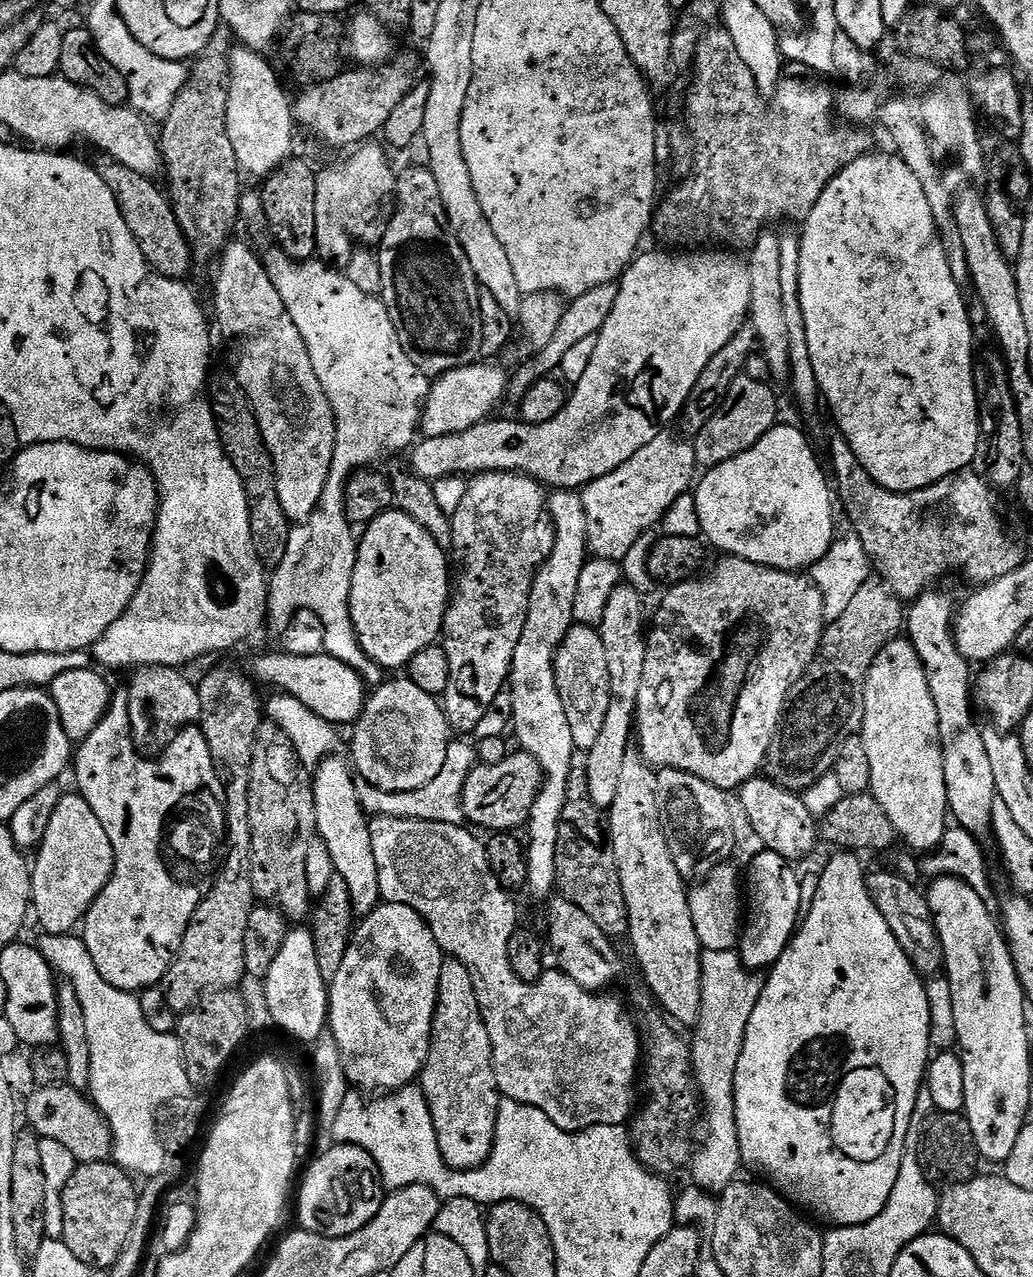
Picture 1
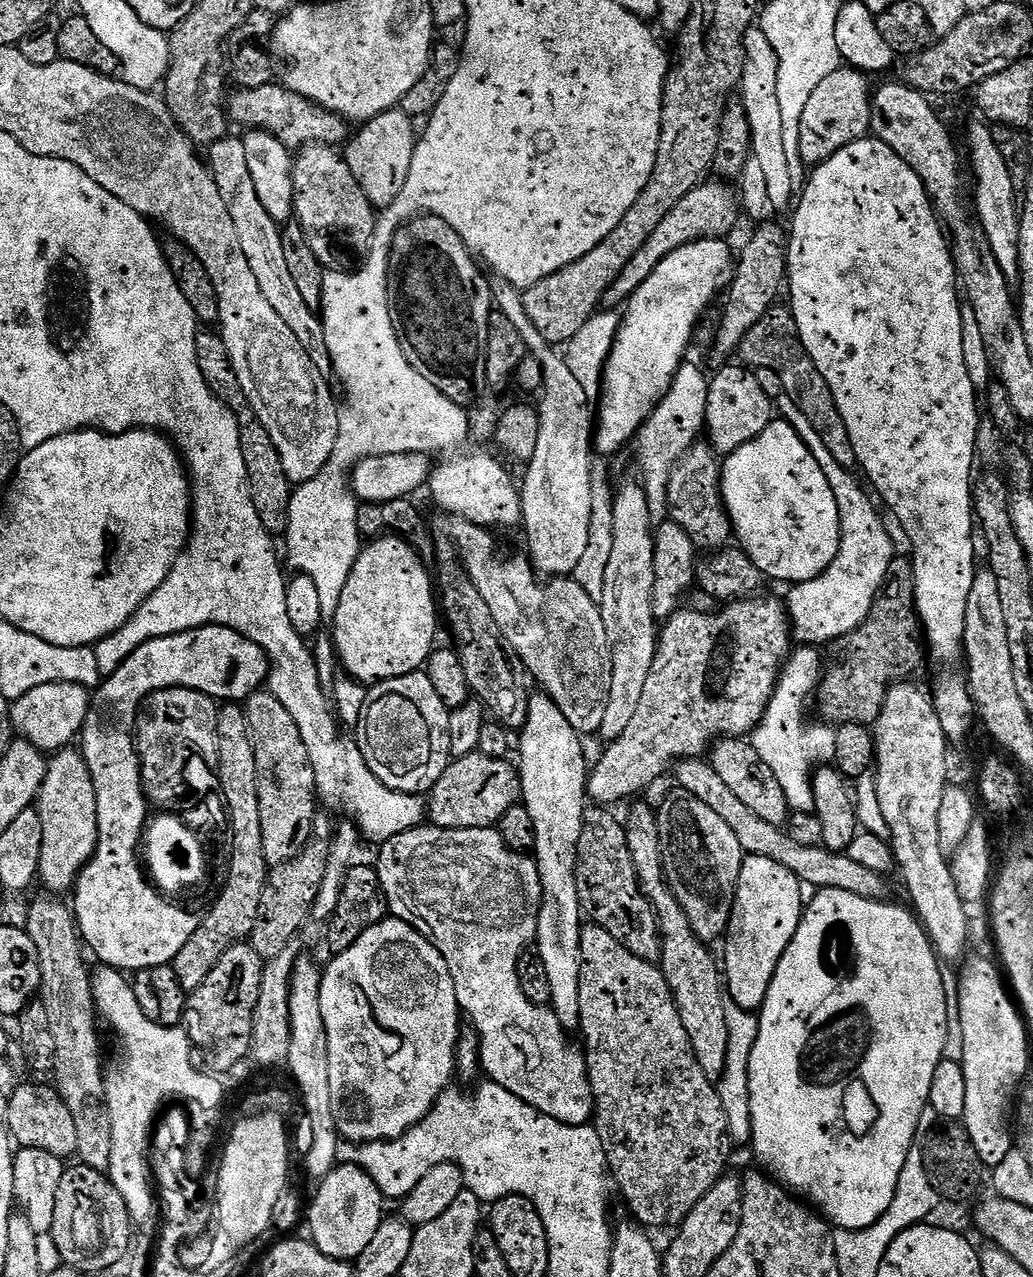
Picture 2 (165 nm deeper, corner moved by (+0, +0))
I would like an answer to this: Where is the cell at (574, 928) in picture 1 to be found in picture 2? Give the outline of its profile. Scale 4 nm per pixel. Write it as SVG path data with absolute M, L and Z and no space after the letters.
M591 922L585 923L580 930L580 989L578 990L578 1006L580 1007L580 1027L578 1029L579 1035L584 1035L584 1044L582 1043L583 1051L588 1057L588 1077L590 1078L590 1086L594 1094L594 1102L596 1103L596 1110L594 1113L594 1127L596 1133L602 1138L602 1150L608 1159L608 1170L611 1179L620 1187L620 1192L624 1195L624 1200L628 1203L628 1208L633 1212L635 1219L639 1221L645 1229L653 1230L652 1228L664 1228L667 1224L671 1226L679 1226L690 1214L690 1210L694 1210L694 1206L698 1206L698 1202L710 1190L710 1186L714 1186L720 1181L721 1176L725 1175L728 1164L728 1148L733 1147L732 1138L728 1135L728 1119L726 1118L726 1110L722 1106L722 1098L718 1091L717 1085L713 1081L706 1078L706 1074L702 1074L702 1066L698 1066L698 1058L694 1058L694 1050L690 1046L690 1034L686 1034L686 1026L682 1026L682 1018L678 1018L678 1006L672 997L670 986L666 982L663 972L653 961L643 960L634 954L630 954L630 950L626 950L626 946L622 946L622 942L618 942L614 938L610 938L610 934L606 934L606 930L602 930L598 925Z

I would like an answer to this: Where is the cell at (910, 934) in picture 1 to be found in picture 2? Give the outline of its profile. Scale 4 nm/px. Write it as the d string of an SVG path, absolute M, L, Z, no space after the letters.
M707 759L681 760L675 765L675 772L676 780L680 783L679 787L694 798L698 798L698 802L706 802L706 806L710 806L710 810L714 810L714 814L718 814L718 818L722 818L722 822L726 822L730 830L734 830L734 838L738 838L742 850L747 855L770 858L770 862L778 862L778 866L786 866L786 870L790 870L790 874L797 876L800 882L810 882L818 889L846 890L846 894L858 894L858 898L867 900L884 900L887 897L889 881L885 877L874 874L874 870L861 866L846 854L831 852L829 848L823 846L815 848L798 846L798 842L794 842L794 838L790 838L781 825L771 824L758 818L754 810L749 810L726 787L726 782L722 782L718 770L714 770Z

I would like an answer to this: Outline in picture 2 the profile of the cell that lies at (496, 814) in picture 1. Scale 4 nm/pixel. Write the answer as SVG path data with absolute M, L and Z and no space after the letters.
M478 752L469 756L457 756L449 763L442 778L426 796L426 816L434 828L490 828L499 825L502 814L510 810L521 799L520 773L515 767L508 765L507 759L491 760Z

